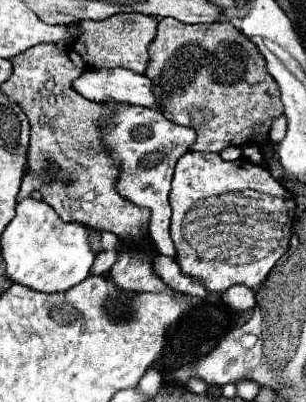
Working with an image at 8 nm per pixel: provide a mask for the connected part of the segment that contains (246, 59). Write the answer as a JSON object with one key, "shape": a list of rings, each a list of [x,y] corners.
{"shape":[[[162,18],[158,22],[158,34],[154,38],[154,42],[150,44],[150,64],[146,68],[146,76],[152,80],[152,86],[154,86],[154,96],[158,98],[160,102],[160,112],[168,118],[168,120],[174,120],[176,124],[184,124],[184,126],[190,126],[198,132],[198,140],[194,142],[194,148],[196,152],[220,152],[224,150],[226,146],[242,146],[244,142],[256,142],[256,138],[260,134],[268,134],[270,132],[270,126],[272,126],[272,120],[282,116],[282,102],[280,102],[280,92],[278,92],[278,84],[276,80],[268,74],[266,70],[266,60],[264,56],[260,54],[260,50],[256,48],[256,44],[252,44],[238,28],[234,28],[230,22],[214,22],[214,24],[184,24],[184,22],[178,22],[174,18]]]}

